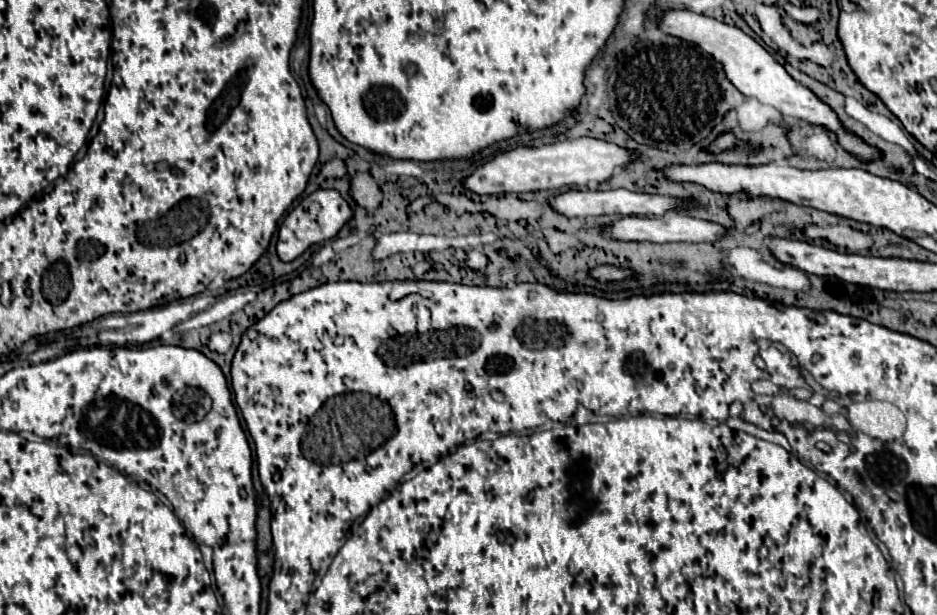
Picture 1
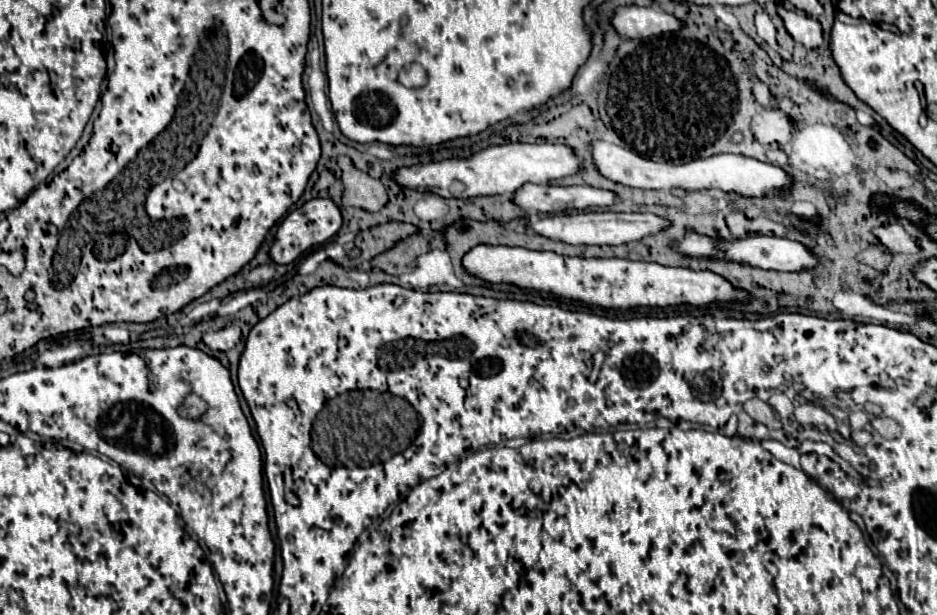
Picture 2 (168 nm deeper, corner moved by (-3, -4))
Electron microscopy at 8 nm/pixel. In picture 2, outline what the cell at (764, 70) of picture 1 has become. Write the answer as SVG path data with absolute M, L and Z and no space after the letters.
M619 7L613 17L615 29L627 39L645 39L661 33L673 33L683 27L683 21L671 13L653 7Z

